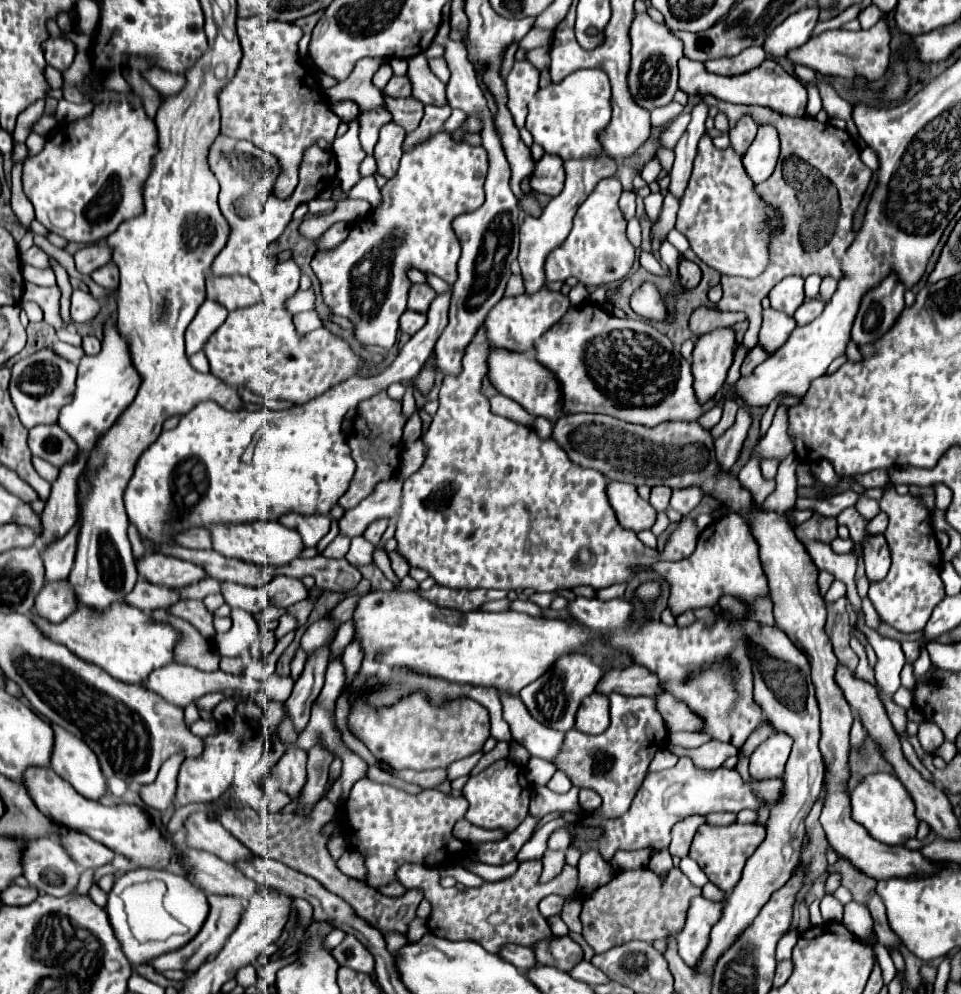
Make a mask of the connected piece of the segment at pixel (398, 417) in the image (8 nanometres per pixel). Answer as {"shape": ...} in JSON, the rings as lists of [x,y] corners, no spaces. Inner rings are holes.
{"shape":[[[386,391],[378,393],[378,397],[370,397],[356,407],[354,417],[354,431],[348,437],[348,447],[351,456],[356,461],[356,475],[348,487],[348,491],[340,497],[342,509],[356,507],[362,499],[366,499],[380,481],[392,477],[400,467],[400,453],[402,453],[402,429],[406,417],[402,413],[402,403],[388,397]]]}

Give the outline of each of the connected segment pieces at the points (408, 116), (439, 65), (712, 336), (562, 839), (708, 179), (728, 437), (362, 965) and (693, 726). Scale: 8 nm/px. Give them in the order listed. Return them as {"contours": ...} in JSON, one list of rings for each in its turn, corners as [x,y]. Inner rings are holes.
{"contours":[[[[382,93],[386,107],[392,111],[394,115],[394,123],[398,123],[406,133],[412,133],[424,115],[424,105],[420,101],[414,101],[414,97],[386,97],[386,93]]],[[[428,59],[428,65],[430,65],[430,71],[442,81],[446,83],[450,79],[450,69],[446,65],[446,59]]],[[[714,329],[704,333],[692,351],[692,377],[698,401],[710,401],[724,385],[734,355],[734,331]]],[[[562,827],[562,829],[556,829],[552,835],[550,835],[550,839],[548,839],[548,847],[550,849],[566,849],[568,845],[570,845],[570,833]]],[[[704,135],[698,143],[692,175],[680,199],[676,221],[676,229],[686,235],[690,249],[722,275],[758,277],[768,265],[770,229],[778,223],[776,211],[754,191],[754,183],[742,167],[742,157],[730,147],[724,151],[716,149],[712,139]]],[[[745,406],[740,407],[736,413],[736,421],[734,421],[732,429],[726,429],[726,433],[716,441],[716,457],[724,469],[730,469],[734,465],[736,455],[742,449],[742,443],[748,435],[750,425],[752,425],[752,417],[749,409]]],[[[348,935],[344,937],[344,941],[332,949],[334,959],[340,961],[340,967],[354,967],[356,971],[364,971],[364,973],[374,973],[374,957],[372,953],[354,937]]],[[[662,691],[654,699],[658,705],[658,713],[662,713],[662,719],[666,721],[668,733],[698,731],[702,727],[702,721],[698,721],[698,717],[682,701],[676,701],[676,697],[672,697],[670,693]]]]}

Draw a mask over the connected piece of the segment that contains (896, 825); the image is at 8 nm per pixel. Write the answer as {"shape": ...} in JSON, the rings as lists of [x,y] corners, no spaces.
{"shape":[[[870,773],[866,775],[854,791],[850,791],[852,817],[880,843],[902,845],[906,839],[916,837],[918,819],[914,815],[914,801],[906,787],[892,773]]]}

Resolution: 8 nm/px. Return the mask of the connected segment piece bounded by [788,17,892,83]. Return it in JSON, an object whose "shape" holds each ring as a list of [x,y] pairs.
{"shape":[[[882,17],[878,25],[862,31],[846,31],[846,29],[834,29],[826,31],[816,39],[810,39],[806,45],[794,49],[794,53],[788,53],[788,59],[792,63],[806,65],[822,75],[838,75],[838,77],[852,77],[854,73],[862,73],[866,79],[876,83],[886,75],[886,67],[890,61],[890,25],[888,17]]]}

